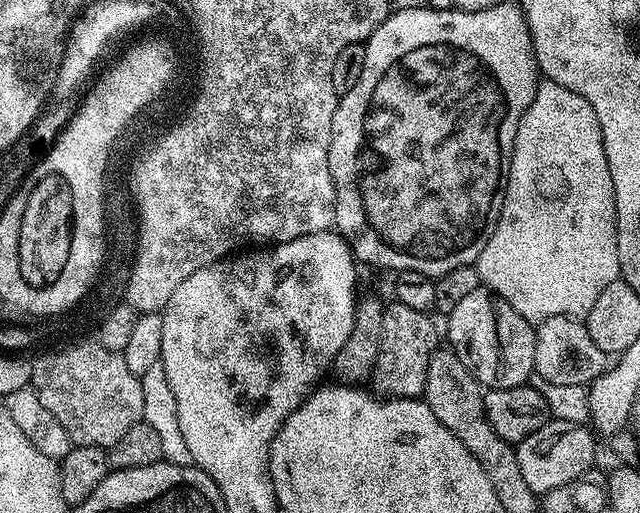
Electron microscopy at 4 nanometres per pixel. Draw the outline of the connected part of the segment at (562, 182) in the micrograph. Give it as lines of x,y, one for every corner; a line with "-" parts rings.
544,80
536,88
535,98
531,100
517,127
513,155
509,158
509,168
505,173
505,192
501,198
499,222
495,225
489,243
481,251
477,262
477,272
482,284
490,292
496,293
498,297
509,302
515,308
515,312
532,323
544,321
553,315
565,315
566,317
586,315
593,307
593,303
597,303
597,295
601,295
601,291
605,291
605,287
609,287
609,283
620,280
621,258
615,230
615,179
609,173
601,127
597,123
597,111
593,111
593,107
589,107
589,103
585,103
585,99
581,99
581,95
569,91
569,87
561,87
557,83

